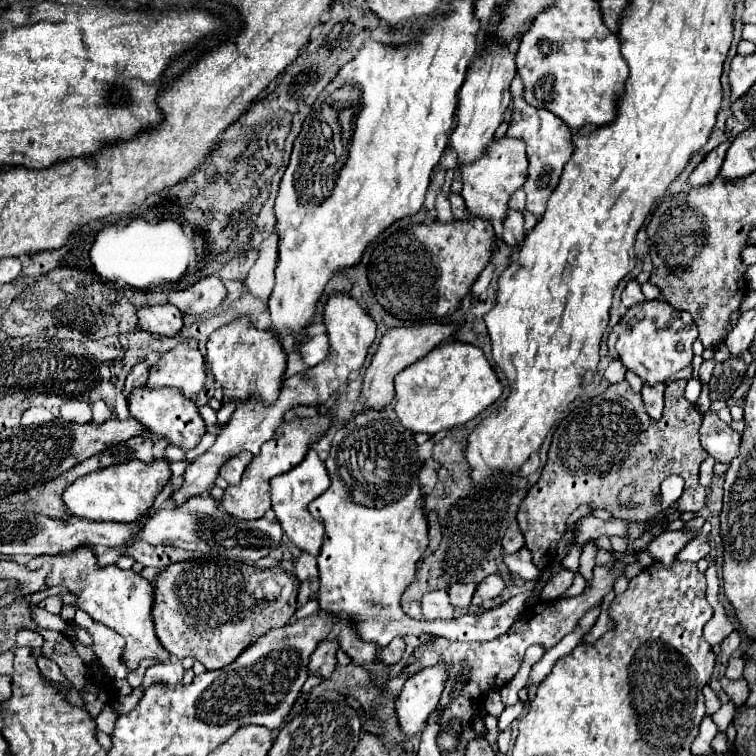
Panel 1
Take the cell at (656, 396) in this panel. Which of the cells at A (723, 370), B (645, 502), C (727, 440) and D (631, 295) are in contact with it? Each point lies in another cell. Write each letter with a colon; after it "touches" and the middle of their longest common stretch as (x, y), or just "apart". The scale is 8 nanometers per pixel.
A: apart
B: touches (661, 410)
C: apart
D: apart

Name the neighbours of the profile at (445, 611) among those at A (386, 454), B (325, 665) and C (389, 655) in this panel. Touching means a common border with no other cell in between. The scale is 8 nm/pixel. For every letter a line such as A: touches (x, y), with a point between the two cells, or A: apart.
A: touches (439, 618)
B: apart
C: apart

